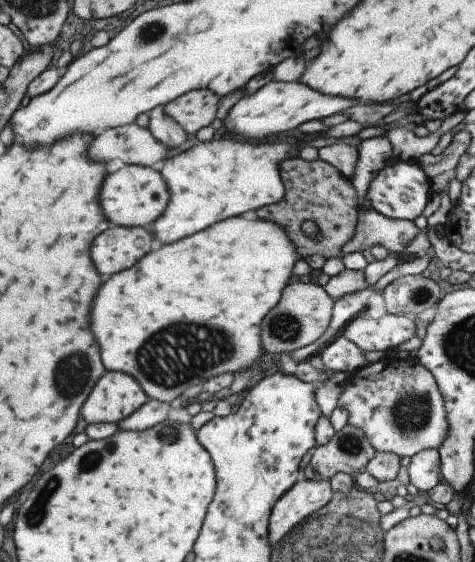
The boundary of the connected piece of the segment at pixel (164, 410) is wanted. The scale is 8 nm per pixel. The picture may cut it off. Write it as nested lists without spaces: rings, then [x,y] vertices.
[[[147,399],[134,413],[117,423],[119,430],[142,431],[168,421],[171,408],[167,403]]]

